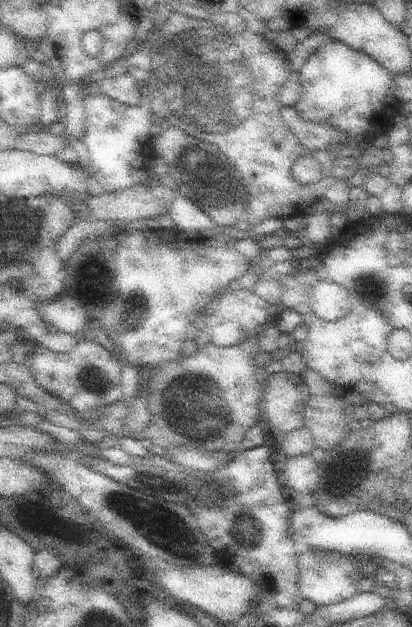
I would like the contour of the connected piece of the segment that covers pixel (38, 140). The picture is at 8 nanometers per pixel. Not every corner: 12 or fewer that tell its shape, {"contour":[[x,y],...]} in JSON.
{"contour":[[20,132],[17,148],[58,156],[70,146],[67,132]]}

